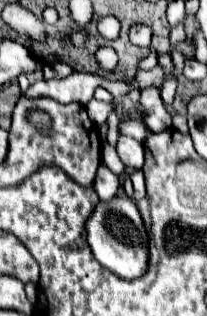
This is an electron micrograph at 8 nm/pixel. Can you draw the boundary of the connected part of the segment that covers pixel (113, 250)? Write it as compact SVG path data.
M116 196L110 202L100 202L94 210L94 214L90 216L90 220L86 222L86 230L88 230L88 244L92 248L94 258L108 268L112 274L124 278L124 280L136 280L142 278L148 268L150 268L150 252L148 252L148 232L144 228L142 216L134 204L134 200L130 198L120 198Z

